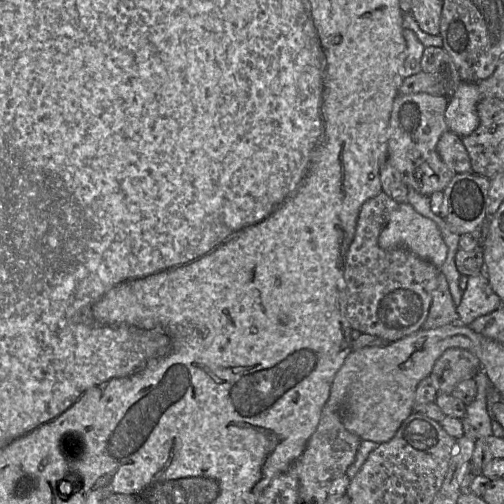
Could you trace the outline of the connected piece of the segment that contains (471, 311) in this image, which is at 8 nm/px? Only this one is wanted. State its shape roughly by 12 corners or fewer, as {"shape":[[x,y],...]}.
{"shape":[[485,273],[468,276],[457,306],[469,325],[502,305]]}

